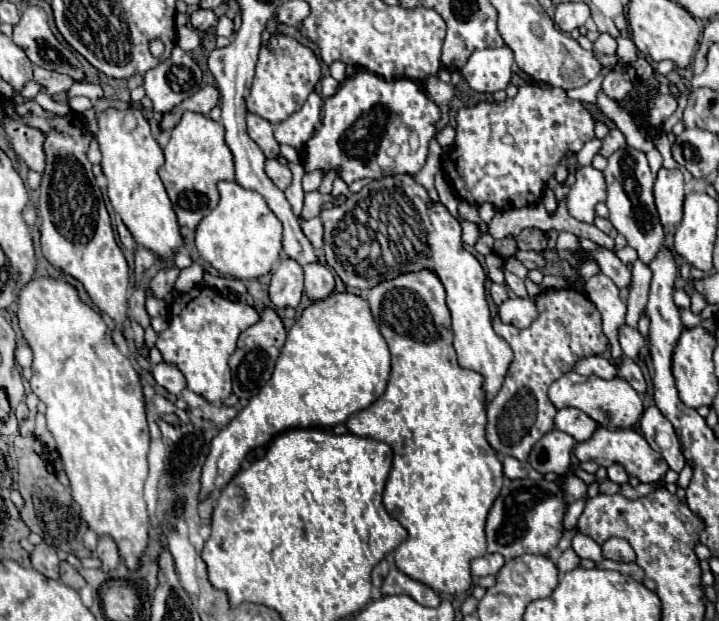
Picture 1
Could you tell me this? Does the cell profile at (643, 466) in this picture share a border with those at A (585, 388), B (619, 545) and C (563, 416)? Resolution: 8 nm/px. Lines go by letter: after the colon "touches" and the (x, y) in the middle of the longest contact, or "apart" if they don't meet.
A: touches (616, 428)
B: apart
C: touches (590, 437)

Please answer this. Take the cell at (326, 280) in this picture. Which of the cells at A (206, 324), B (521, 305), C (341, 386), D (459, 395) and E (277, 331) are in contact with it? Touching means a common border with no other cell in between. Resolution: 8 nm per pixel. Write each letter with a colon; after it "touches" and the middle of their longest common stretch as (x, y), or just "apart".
A: apart
B: apart
C: touches (324, 297)
D: apart
E: apart

